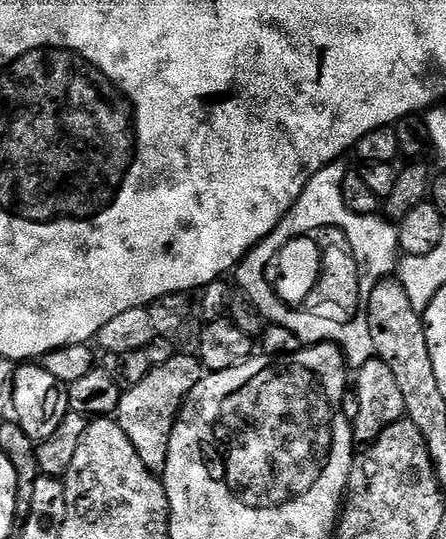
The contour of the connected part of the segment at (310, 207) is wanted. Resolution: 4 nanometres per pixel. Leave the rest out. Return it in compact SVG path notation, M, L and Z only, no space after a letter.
M346 158L335 159L297 197L297 201L285 213L285 217L257 244L253 250L240 261L234 272L234 278L239 278L238 290L261 309L261 313L267 318L268 324L276 327L289 329L289 333L297 333L297 337L304 345L314 345L317 343L333 343L343 351L343 357L347 361L348 368L358 369L365 365L365 361L376 358L373 349L373 337L369 337L369 327L363 327L363 323L355 323L355 327L340 327L335 323L326 323L324 319L311 318L309 315L295 315L295 311L287 311L287 307L279 307L280 292L267 291L267 283L263 283L263 263L267 259L278 260L281 249L285 249L287 239L291 235L299 235L299 231L307 231L307 227L319 227L319 223L339 223L339 227L347 227L347 235L355 239L356 257L365 255L396 255L400 254L399 249L399 229L394 222L388 221L379 215L358 215L353 213L345 205L341 197L341 185L345 181L345 173L349 169Z

